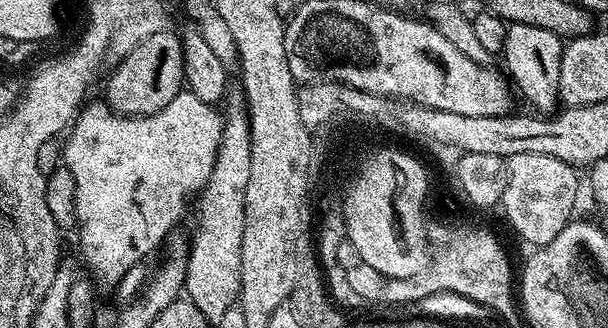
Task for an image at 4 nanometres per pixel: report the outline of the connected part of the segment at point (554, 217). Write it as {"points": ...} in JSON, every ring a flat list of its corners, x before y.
{"points":[[518,152,518,156,510,156,508,159,508,175,506,176,506,192,502,196,502,200,500,201,500,206,502,207,502,211,504,210,504,214,508,217,508,222,512,225,512,230,517,234,518,237,521,238,524,242,529,242,529,247,535,248,538,246,545,246,546,244,550,244,550,240,554,240,554,236,558,236,558,232,562,232,562,228,566,228,569,222,573,221,574,215,572,214,576,210,576,197,580,194,580,182,582,186,582,178,578,175,577,167,571,166,570,164,566,164,562,160,558,160,554,156,542,156,539,152]]}

